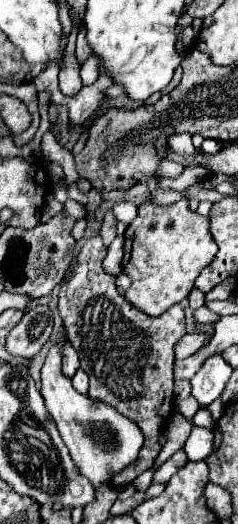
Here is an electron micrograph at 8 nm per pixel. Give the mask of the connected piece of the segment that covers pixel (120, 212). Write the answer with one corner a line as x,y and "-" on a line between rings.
122,201
122,203
114,203
112,207
114,215
118,221
124,221
124,223
130,223
134,217
136,217
136,205
130,203
130,201

